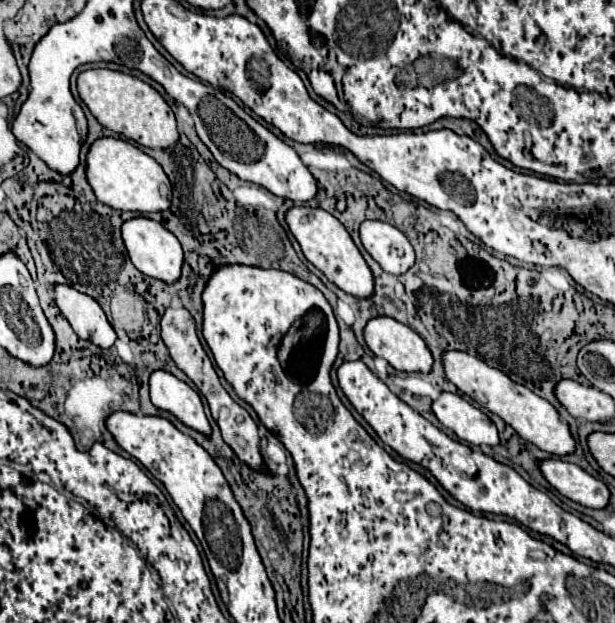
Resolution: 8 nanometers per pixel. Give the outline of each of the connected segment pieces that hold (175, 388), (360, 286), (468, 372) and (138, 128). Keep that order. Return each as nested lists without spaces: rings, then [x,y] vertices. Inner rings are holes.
[[[155,370],[149,380],[151,386],[151,402],[165,412],[171,412],[181,424],[201,432],[203,436],[211,436],[211,424],[203,412],[203,404],[199,394],[175,378],[165,370]]]
[[[295,206],[287,212],[287,224],[289,224],[293,236],[297,238],[297,242],[301,244],[305,258],[315,268],[319,268],[327,276],[329,282],[333,282],[337,288],[341,288],[343,292],[347,292],[355,298],[371,298],[373,296],[373,290],[375,290],[373,272],[367,266],[367,262],[361,256],[355,242],[351,240],[345,226],[333,214],[329,214],[327,210],[321,210],[321,208]]]
[[[445,352],[443,366],[445,366],[447,378],[461,392],[465,392],[469,398],[473,398],[477,404],[481,404],[489,412],[503,418],[527,442],[535,444],[537,448],[553,456],[569,456],[575,452],[575,438],[571,436],[569,424],[561,420],[559,412],[545,398],[533,394],[529,388],[523,388],[521,384],[515,384],[503,372],[487,366],[483,360],[469,356],[467,352]]]
[[[87,70],[77,78],[77,88],[81,100],[87,104],[91,114],[105,128],[145,146],[145,148],[171,148],[179,142],[179,130],[175,116],[169,104],[161,98],[161,94],[151,88],[147,82],[141,82],[135,76],[117,72],[117,70]]]

